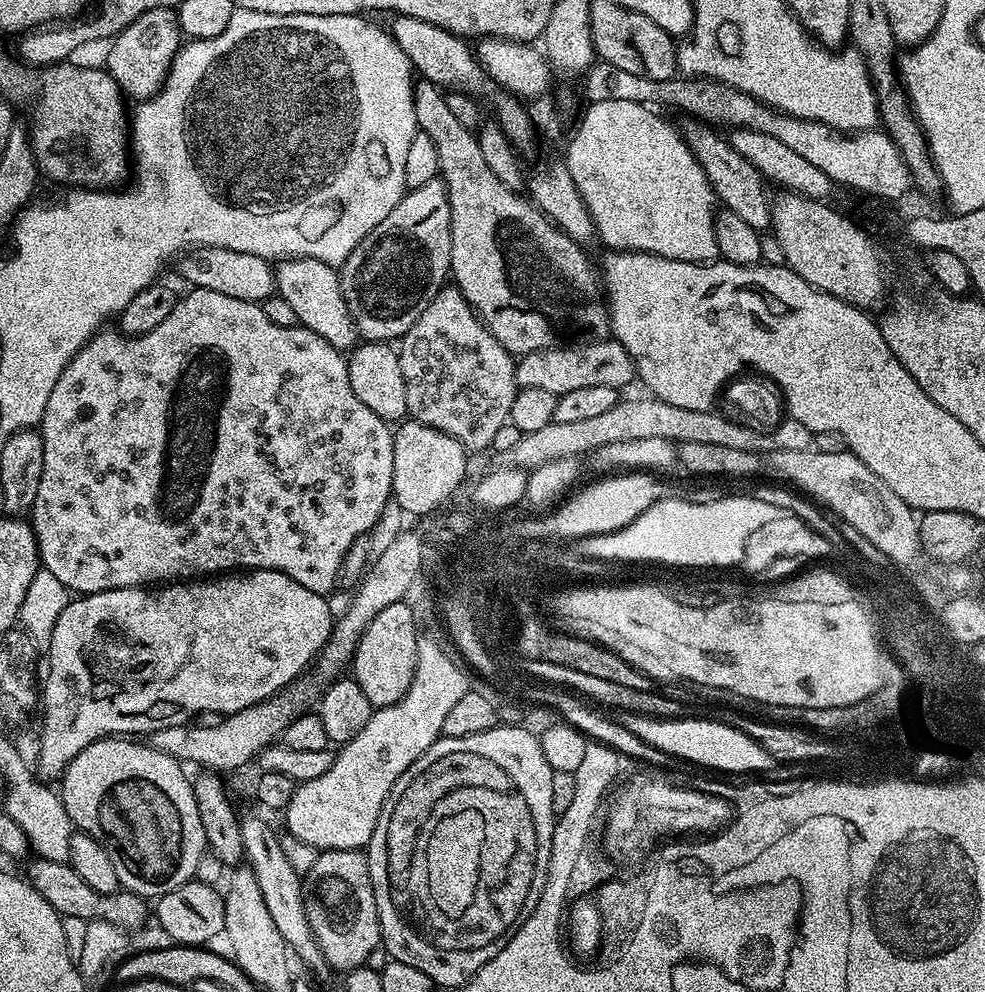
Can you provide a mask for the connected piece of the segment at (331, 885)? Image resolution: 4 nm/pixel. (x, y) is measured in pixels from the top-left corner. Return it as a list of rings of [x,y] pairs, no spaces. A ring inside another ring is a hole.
[[[358,848],[321,851],[314,866],[302,876],[302,883],[306,918],[329,969],[341,968],[341,973],[347,974],[367,965],[372,951],[382,944],[367,855]]]

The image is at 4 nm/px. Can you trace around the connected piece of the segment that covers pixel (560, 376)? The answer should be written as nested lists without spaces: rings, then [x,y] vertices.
[[[597,338],[587,342],[577,342],[567,346],[561,346],[558,348],[547,348],[546,350],[538,350],[537,352],[525,352],[516,360],[516,383],[520,388],[529,388],[535,386],[541,390],[550,390],[550,394],[554,394],[556,397],[562,394],[570,394],[570,390],[582,390],[585,386],[610,386],[611,388],[620,390],[623,389],[623,384],[628,384],[631,380],[634,380],[636,376],[636,366],[632,363],[630,354],[623,346],[614,338]]]

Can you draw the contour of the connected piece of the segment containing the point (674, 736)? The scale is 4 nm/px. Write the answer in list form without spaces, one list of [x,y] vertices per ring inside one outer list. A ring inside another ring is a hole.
[[[629,713],[623,717],[625,727],[650,744],[679,761],[688,760],[706,768],[724,772],[764,772],[777,767],[778,761],[763,746],[743,731],[717,719],[702,720],[685,716],[677,719],[659,719]]]

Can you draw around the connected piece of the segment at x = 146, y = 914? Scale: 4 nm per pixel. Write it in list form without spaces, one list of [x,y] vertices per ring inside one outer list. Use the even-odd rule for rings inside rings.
[[[32,858],[26,871],[28,883],[54,906],[54,910],[60,917],[75,917],[84,920],[101,920],[118,926],[124,932],[135,934],[147,920],[150,920],[150,904],[145,897],[139,896],[137,892],[117,890],[110,894],[102,894],[98,890],[90,890],[82,878],[73,870],[72,865],[63,860],[41,860]]]

